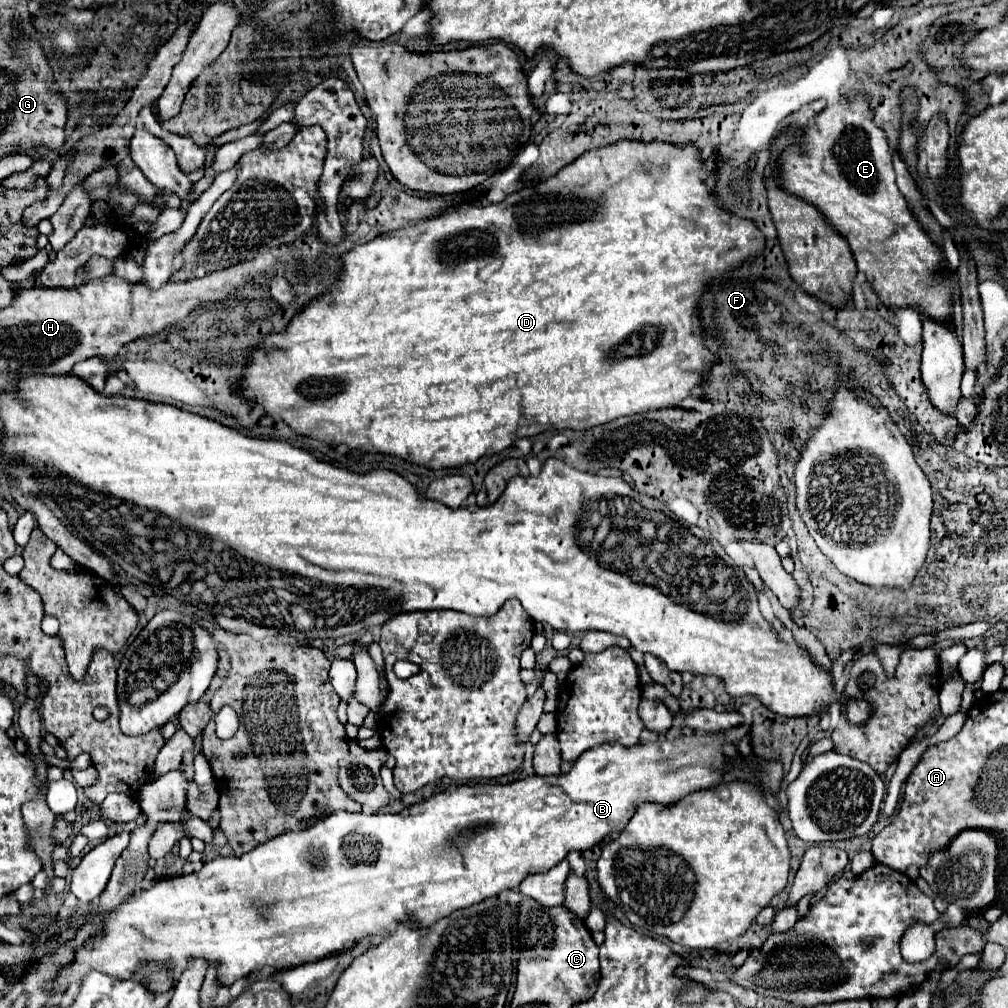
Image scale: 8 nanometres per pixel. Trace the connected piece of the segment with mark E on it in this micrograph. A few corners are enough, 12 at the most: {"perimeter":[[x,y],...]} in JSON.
{"perimeter":[[868,94],[826,106],[780,182],[848,240],[886,306],[958,284],[896,186]]}

